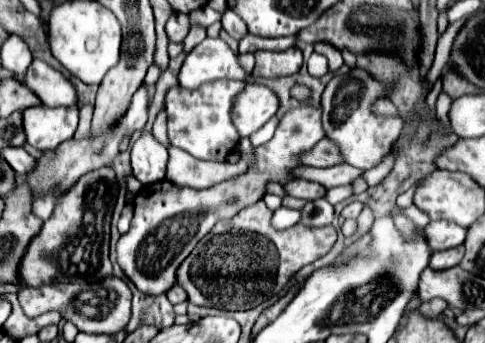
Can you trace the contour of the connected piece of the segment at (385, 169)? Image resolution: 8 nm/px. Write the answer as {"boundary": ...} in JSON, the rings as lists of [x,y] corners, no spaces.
{"boundary":[[[390,151],[378,165],[374,165],[372,169],[368,169],[362,177],[368,181],[370,187],[374,187],[374,185],[378,185],[392,171],[392,165],[394,165],[394,153]]]}

